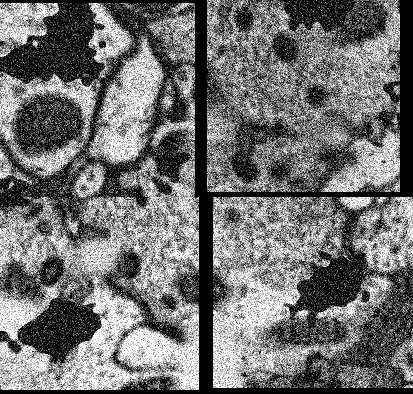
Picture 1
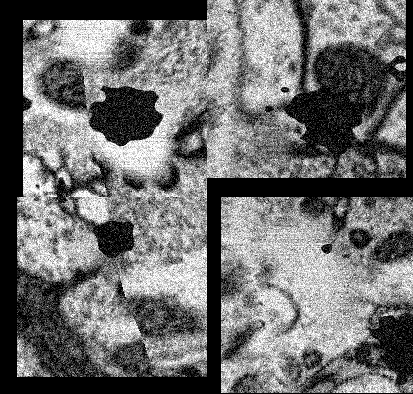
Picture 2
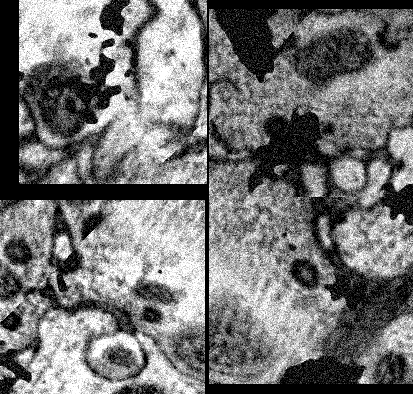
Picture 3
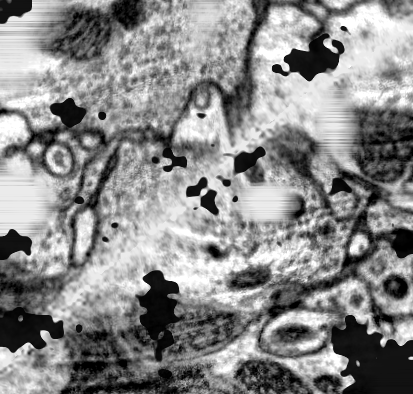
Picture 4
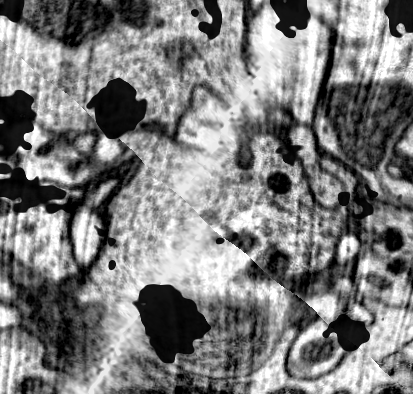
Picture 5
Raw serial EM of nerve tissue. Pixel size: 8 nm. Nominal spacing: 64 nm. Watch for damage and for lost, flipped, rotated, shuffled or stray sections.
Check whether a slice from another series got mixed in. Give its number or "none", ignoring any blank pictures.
none

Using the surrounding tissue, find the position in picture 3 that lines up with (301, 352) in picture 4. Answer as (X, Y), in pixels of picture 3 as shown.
(102, 377)

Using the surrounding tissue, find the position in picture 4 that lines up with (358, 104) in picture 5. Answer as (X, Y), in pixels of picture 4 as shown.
(379, 132)

